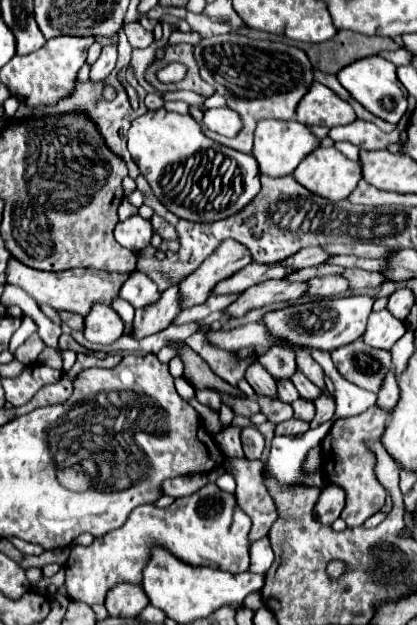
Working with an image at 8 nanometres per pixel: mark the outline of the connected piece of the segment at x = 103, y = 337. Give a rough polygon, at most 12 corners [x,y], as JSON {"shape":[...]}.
{"shape":[[92,304],[84,338],[112,344],[124,334],[122,318],[106,304]]}

